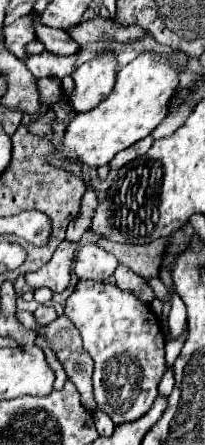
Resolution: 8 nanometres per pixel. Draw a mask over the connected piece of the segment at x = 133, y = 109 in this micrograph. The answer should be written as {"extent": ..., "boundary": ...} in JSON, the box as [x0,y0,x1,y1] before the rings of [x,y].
{"extent":[59,53,187,167],"boundary":[[[141,53],[135,61],[117,73],[117,81],[107,99],[103,99],[95,109],[75,115],[63,135],[63,147],[59,155],[69,163],[83,163],[87,167],[107,165],[121,149],[147,137],[167,115],[167,103],[175,93],[177,75],[185,69],[187,57],[173,55],[153,55]]]}

